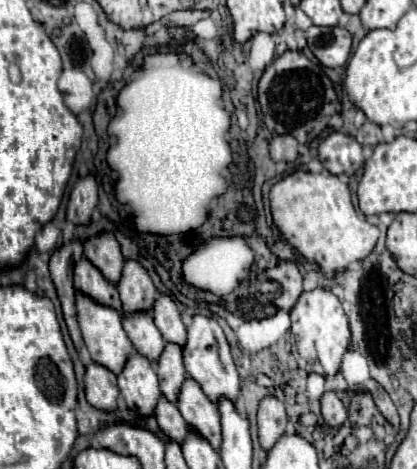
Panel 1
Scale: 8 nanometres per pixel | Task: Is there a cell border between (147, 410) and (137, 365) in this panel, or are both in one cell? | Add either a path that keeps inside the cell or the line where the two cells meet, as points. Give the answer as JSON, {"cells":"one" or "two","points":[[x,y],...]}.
{"cells":"one","points":[[149,380]]}

